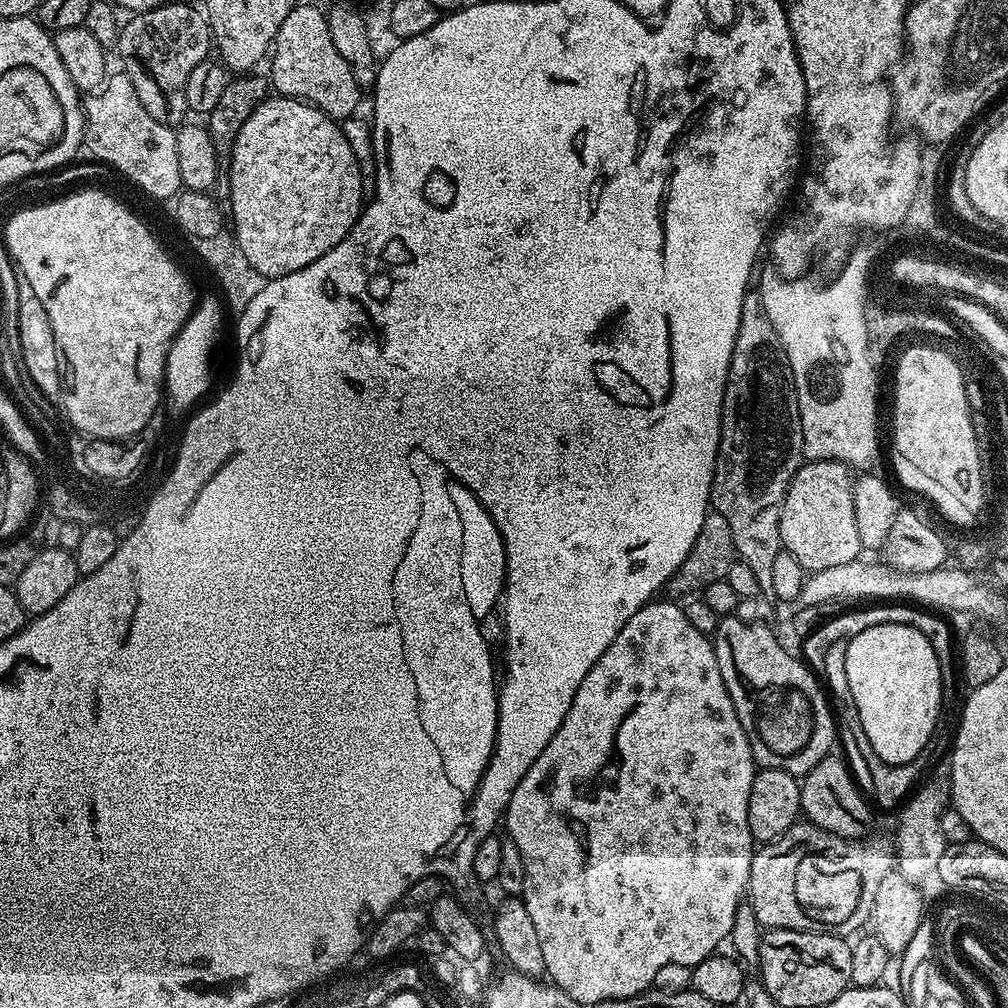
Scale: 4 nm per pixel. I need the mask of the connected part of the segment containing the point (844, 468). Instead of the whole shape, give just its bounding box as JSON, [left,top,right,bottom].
[780,460,861,573]

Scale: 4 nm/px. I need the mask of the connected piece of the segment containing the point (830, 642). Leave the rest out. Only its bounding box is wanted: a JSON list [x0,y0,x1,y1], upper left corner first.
[802,602,954,660]

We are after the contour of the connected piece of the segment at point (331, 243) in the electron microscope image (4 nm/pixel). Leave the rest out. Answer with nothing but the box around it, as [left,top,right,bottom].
[226,95,366,278]

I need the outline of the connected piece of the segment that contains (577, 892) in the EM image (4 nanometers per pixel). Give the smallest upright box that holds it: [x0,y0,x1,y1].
[502,599,758,1006]

